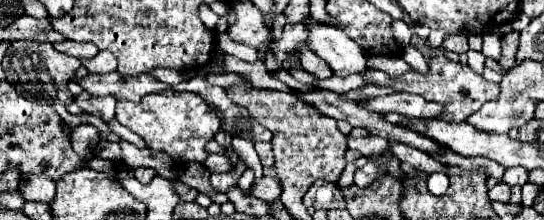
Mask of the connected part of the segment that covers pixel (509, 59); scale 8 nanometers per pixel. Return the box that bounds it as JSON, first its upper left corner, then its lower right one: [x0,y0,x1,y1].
[499,32,519,68]

